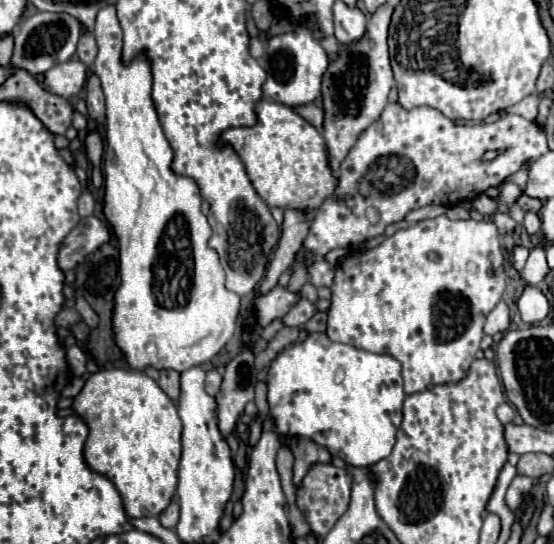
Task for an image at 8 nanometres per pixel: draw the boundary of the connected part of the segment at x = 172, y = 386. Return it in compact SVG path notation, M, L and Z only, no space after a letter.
M159 370L159 386L163 388L163 392L173 400L177 402L179 398L179 372L175 370Z

